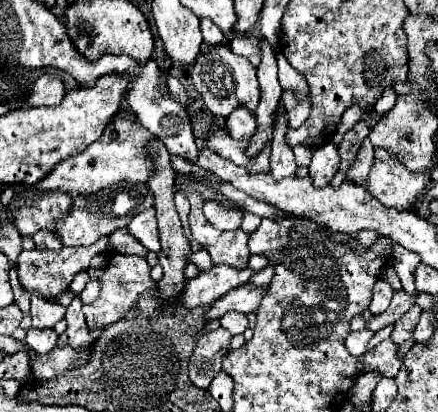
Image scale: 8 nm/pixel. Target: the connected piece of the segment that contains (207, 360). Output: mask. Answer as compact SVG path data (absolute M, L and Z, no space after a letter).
M219 327L199 339L189 361L189 379L195 387L209 389L213 377L221 371L221 361L231 337L233 335L229 331Z

